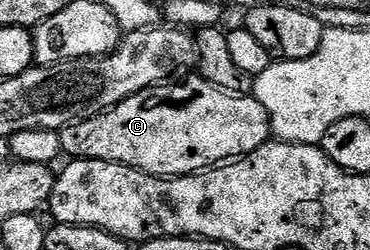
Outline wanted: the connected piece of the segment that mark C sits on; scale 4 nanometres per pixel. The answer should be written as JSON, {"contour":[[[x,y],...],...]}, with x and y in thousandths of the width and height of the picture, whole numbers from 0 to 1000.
{"contour":[[[541,304],[522,308],[503,312],[495,328],[462,324],[457,336],[403,344],[346,384],[278,456],[251,456],[243,472],[170,504],[162,524],[168,616],[192,636],[246,632],[335,656],[424,712],[484,712],[654,632],[732,564],[730,468],[692,396],[681,384],[619,376],[614,360],[562,336]]]}

